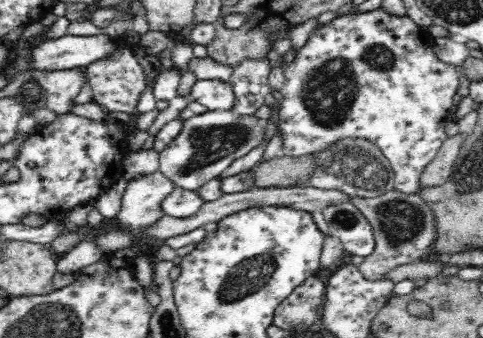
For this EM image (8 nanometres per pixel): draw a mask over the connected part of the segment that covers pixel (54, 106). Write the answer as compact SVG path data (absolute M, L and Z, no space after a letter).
M79 68L54 72L32 70L30 75L30 78L38 81L38 85L44 89L42 102L45 103L48 110L59 116L70 113L86 80Z

